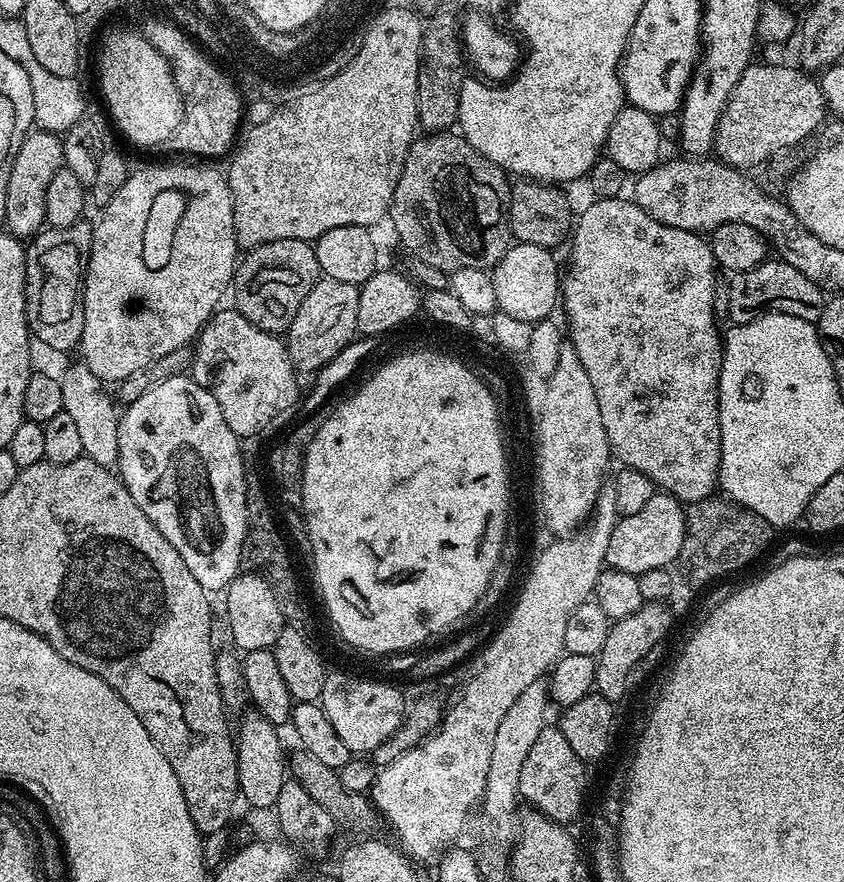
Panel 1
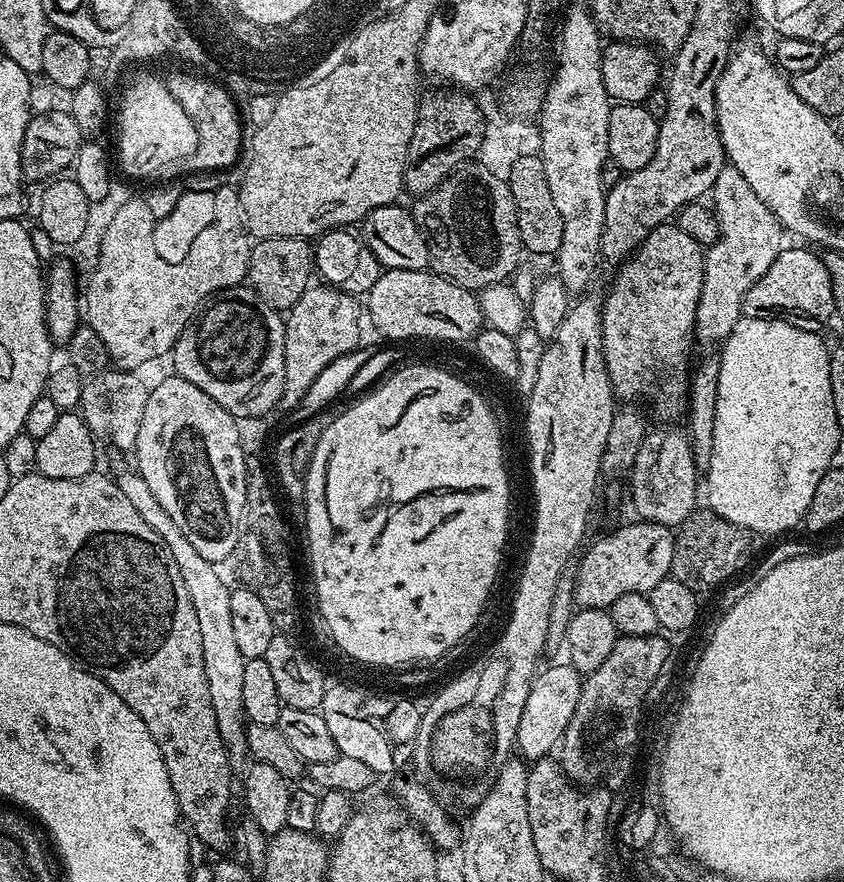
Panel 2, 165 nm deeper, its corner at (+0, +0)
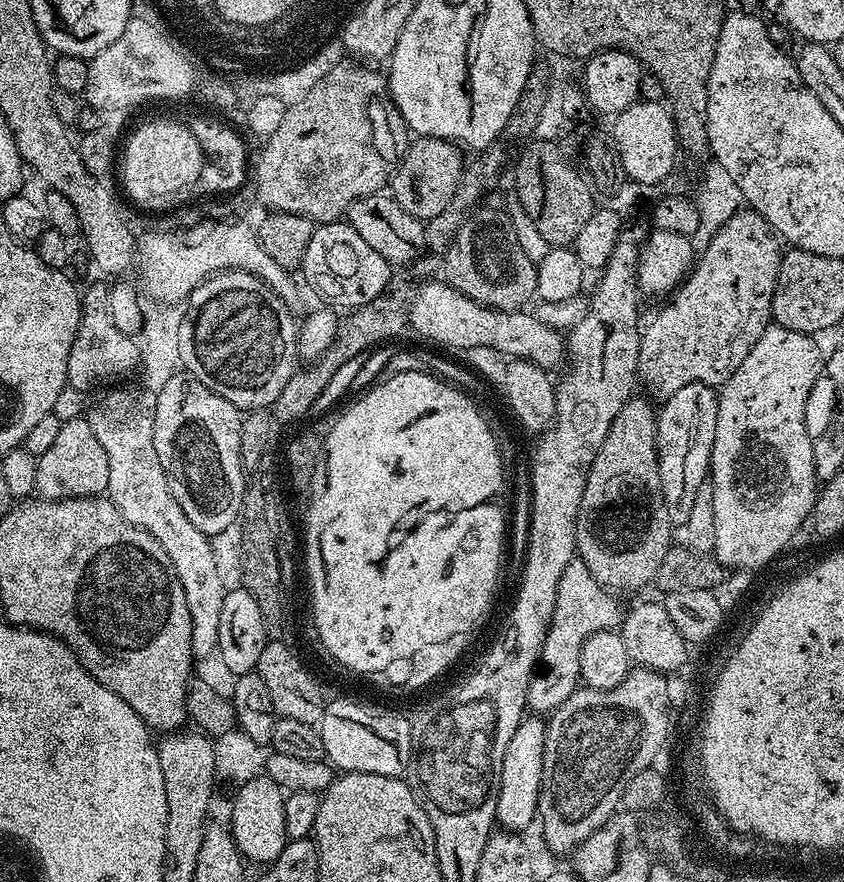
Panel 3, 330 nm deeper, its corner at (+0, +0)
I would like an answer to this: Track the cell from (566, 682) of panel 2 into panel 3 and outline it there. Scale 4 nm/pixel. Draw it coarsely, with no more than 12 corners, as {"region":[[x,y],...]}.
{"region":[[520,721],[502,758],[496,824],[533,827],[546,724]]}

